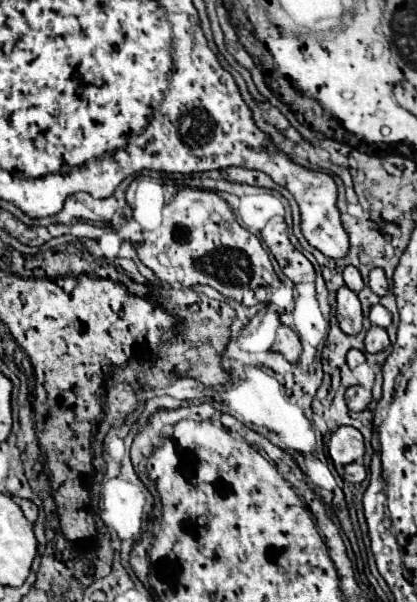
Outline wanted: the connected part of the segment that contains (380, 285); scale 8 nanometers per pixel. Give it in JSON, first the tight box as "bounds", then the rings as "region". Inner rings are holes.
{"bounds":[369,269,389,297],"region":[[[373,269],[373,271],[369,273],[369,287],[371,287],[371,291],[373,291],[375,295],[379,295],[379,297],[383,297],[383,295],[389,291],[389,283],[387,283],[387,279],[385,279],[383,269]]]}

